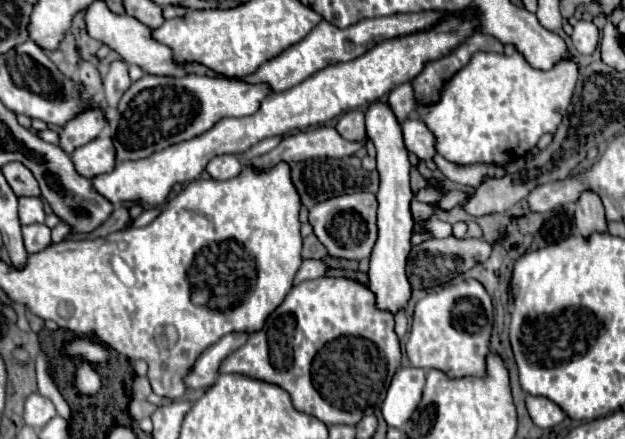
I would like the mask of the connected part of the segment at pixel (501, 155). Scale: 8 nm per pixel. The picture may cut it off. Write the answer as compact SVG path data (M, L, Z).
M477 52L471 56L469 64L463 66L451 80L439 90L437 104L417 104L417 116L427 124L435 136L435 152L445 160L469 166L469 164L497 164L505 166L513 160L523 158L533 150L539 138L547 132L555 132L571 104L571 96L579 78L579 66L573 60L561 58L549 70L533 68L521 52L513 54L485 54Z

